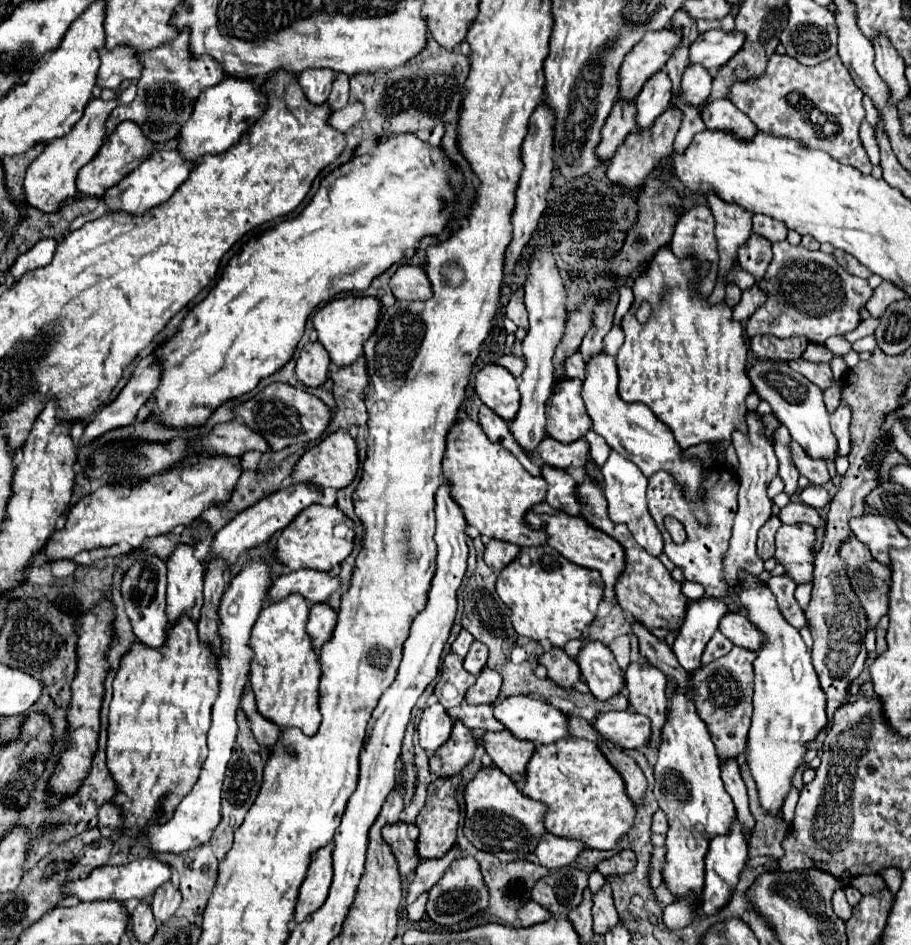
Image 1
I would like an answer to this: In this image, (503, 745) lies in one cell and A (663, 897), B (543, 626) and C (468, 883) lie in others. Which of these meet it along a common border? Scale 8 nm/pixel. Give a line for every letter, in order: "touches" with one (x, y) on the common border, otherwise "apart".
A: apart
B: apart
C: apart

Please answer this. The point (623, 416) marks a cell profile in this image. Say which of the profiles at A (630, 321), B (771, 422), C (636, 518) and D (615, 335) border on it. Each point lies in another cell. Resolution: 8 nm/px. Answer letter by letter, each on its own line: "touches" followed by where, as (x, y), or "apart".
A: touches (644, 405)
B: apart
C: touches (631, 462)
D: touches (607, 353)

